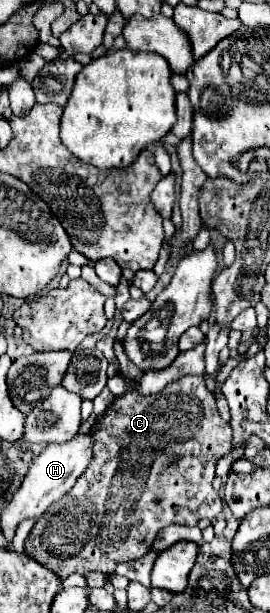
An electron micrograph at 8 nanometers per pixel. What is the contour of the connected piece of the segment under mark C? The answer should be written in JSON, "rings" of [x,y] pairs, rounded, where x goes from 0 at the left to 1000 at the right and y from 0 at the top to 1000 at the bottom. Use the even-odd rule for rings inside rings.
{"rings":[[[674,615],[607,631],[578,648],[519,648],[496,638],[430,648],[385,670],[348,706],[341,759],[326,759],[281,791],[133,850],[96,879],[89,902],[193,928],[222,945],[244,945],[274,931],[378,931],[407,938],[437,918],[533,909],[593,863],[622,856],[733,856],[741,847],[800,847],[822,837],[822,814],[807,801],[793,814],[785,781],[800,752],[844,739],[852,716],[859,700],[815,680],[793,644],[763,638],[756,615]]]}

